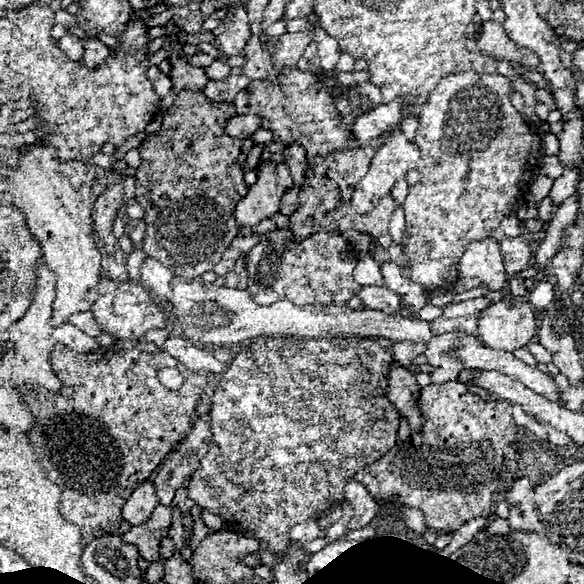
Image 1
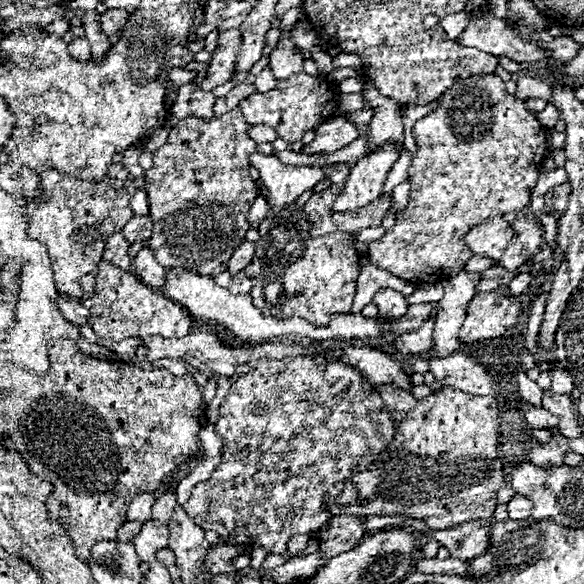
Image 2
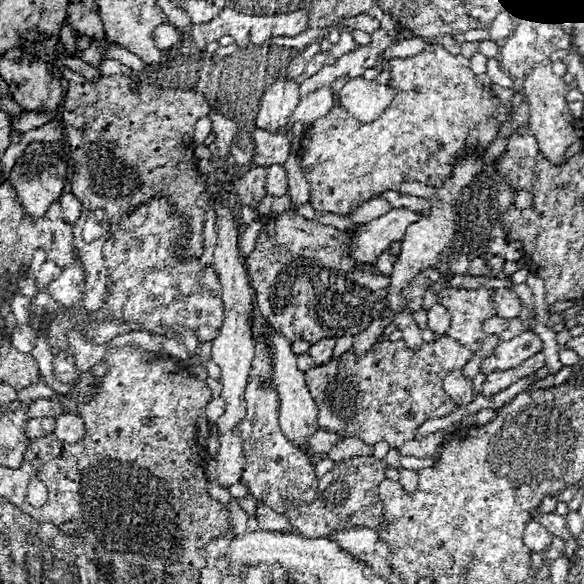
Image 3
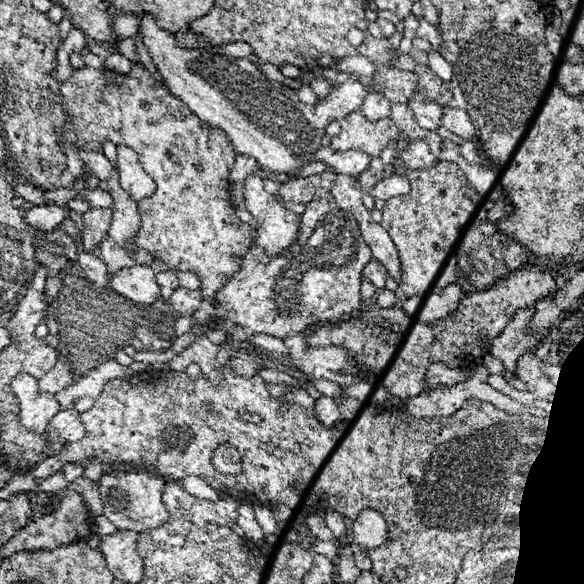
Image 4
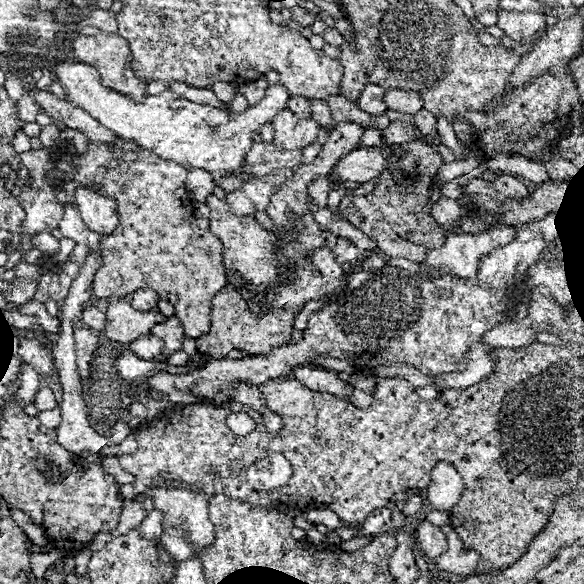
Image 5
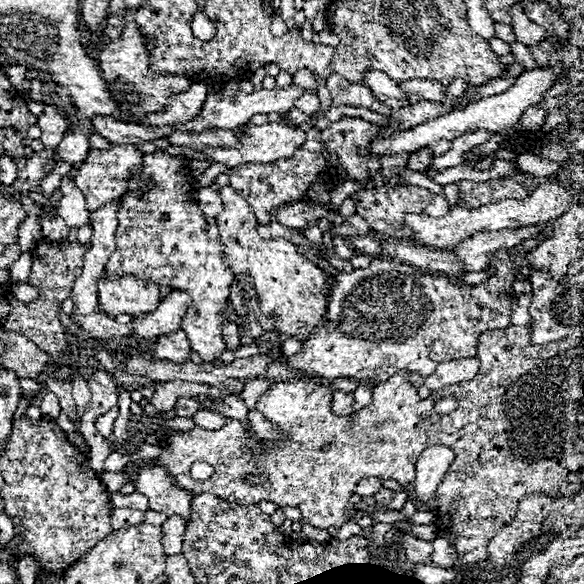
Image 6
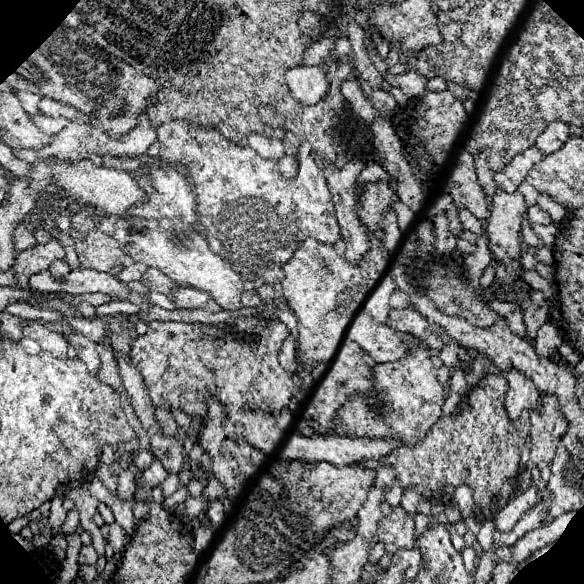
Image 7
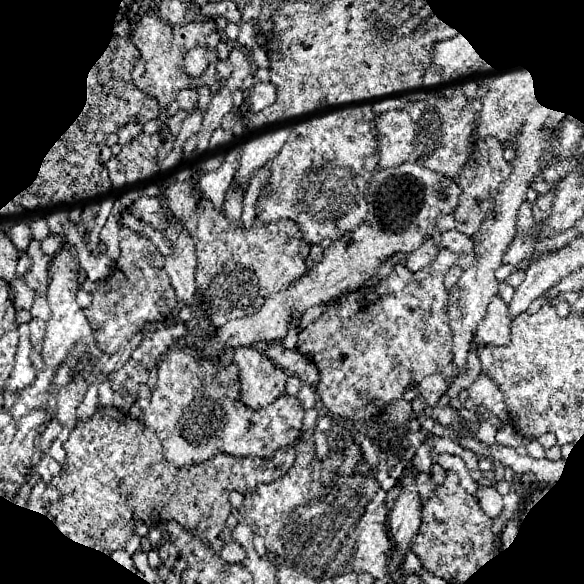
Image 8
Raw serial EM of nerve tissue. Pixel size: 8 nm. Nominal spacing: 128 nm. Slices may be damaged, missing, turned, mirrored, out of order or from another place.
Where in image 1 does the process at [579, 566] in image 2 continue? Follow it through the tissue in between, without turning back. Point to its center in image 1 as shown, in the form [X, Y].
[508, 578]

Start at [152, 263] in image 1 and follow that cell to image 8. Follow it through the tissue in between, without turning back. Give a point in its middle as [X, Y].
[458, 243]

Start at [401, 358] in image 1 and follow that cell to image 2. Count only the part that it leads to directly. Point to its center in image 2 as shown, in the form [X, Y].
[421, 340]

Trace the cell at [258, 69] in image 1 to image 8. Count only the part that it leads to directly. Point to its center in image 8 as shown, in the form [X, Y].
[432, 387]

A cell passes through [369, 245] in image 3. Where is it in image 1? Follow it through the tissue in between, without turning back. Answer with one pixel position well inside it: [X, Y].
[392, 163]

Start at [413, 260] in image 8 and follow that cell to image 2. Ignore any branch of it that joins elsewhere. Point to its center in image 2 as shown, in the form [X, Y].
[240, 258]

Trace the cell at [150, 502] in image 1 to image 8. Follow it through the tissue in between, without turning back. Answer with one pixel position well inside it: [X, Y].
[262, 95]

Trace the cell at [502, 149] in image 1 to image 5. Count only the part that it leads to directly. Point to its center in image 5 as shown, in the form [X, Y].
[157, 246]

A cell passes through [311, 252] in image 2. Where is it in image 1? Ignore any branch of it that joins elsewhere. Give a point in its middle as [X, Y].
[316, 272]

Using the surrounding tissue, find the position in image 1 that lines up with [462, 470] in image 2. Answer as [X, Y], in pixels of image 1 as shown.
[459, 467]

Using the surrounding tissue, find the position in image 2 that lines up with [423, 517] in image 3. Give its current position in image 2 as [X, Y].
[76, 149]

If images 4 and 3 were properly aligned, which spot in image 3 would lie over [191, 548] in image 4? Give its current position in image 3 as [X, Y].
[9, 229]

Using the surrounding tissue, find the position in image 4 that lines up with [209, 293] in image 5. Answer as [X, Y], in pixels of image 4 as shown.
[228, 277]

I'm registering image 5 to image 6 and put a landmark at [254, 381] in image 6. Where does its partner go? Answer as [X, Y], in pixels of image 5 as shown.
[261, 365]

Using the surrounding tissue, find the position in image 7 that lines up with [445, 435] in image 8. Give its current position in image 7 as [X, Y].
[158, 478]

